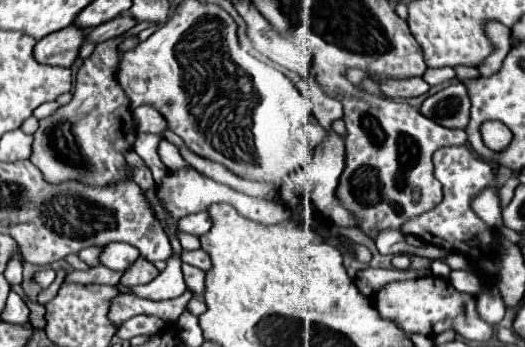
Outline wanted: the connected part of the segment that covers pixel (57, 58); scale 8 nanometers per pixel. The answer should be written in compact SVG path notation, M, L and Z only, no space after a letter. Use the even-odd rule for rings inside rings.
M69 25L61 31L55 31L35 45L35 59L43 65L57 65L57 67L71 67L71 63L77 59L79 47L85 41L83 29Z

